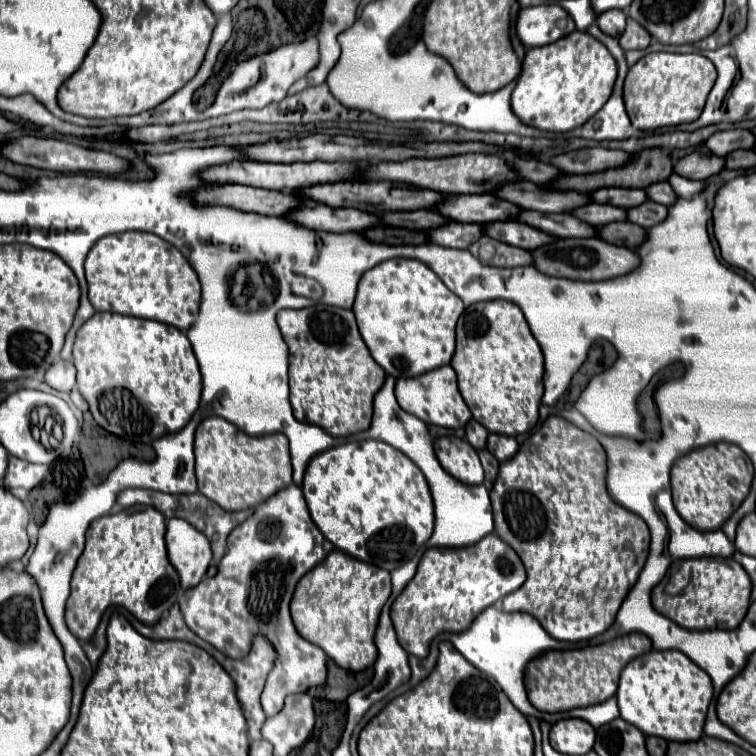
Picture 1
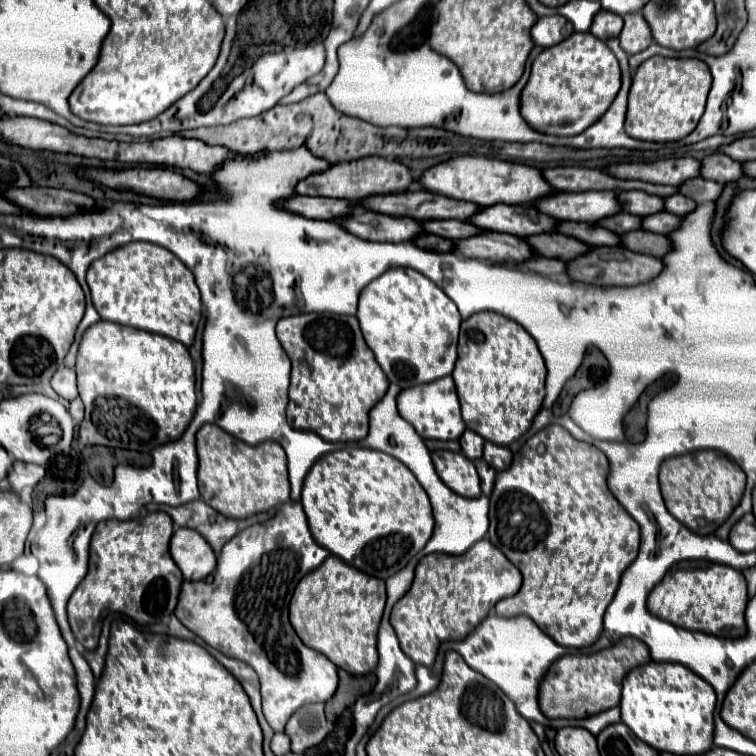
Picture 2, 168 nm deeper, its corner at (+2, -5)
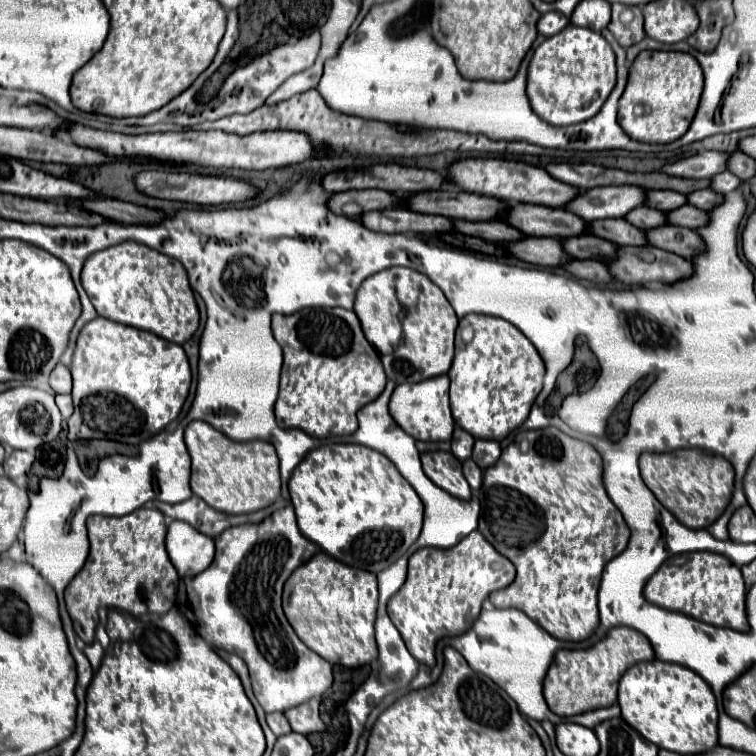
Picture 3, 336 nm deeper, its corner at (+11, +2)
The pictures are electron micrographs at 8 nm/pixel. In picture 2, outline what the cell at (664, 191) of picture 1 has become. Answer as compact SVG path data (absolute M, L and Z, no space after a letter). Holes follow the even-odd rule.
M681 194L667 196L667 198L663 198L663 202L665 202L665 210L671 214L677 214L677 216L685 216L687 212L691 212L695 208L695 202Z

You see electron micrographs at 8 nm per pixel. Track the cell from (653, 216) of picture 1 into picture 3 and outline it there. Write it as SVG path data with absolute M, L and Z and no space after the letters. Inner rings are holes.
M684 205L684 209L674 209L672 213L668 213L668 217L672 217L670 223L684 225L684 227L690 227L690 229L698 229L708 221L708 213L692 207L692 205Z

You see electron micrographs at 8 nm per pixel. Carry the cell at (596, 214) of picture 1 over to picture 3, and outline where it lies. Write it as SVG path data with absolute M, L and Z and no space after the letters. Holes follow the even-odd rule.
M642 205L642 207L638 207L638 209L632 209L632 211L626 215L626 221L630 221L632 225L636 225L636 227L640 227L640 229L646 229L646 231L668 223L664 211L652 209L652 207L648 207L648 205Z

